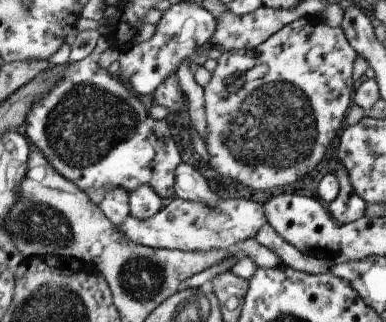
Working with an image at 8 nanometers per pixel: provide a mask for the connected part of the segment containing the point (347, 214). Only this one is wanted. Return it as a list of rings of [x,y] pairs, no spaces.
[[[337,164],[332,172],[338,180],[339,188],[336,198],[324,205],[328,214],[333,218],[336,224],[343,225],[364,215],[366,203],[359,195],[355,193],[348,178],[346,178],[346,170]]]

